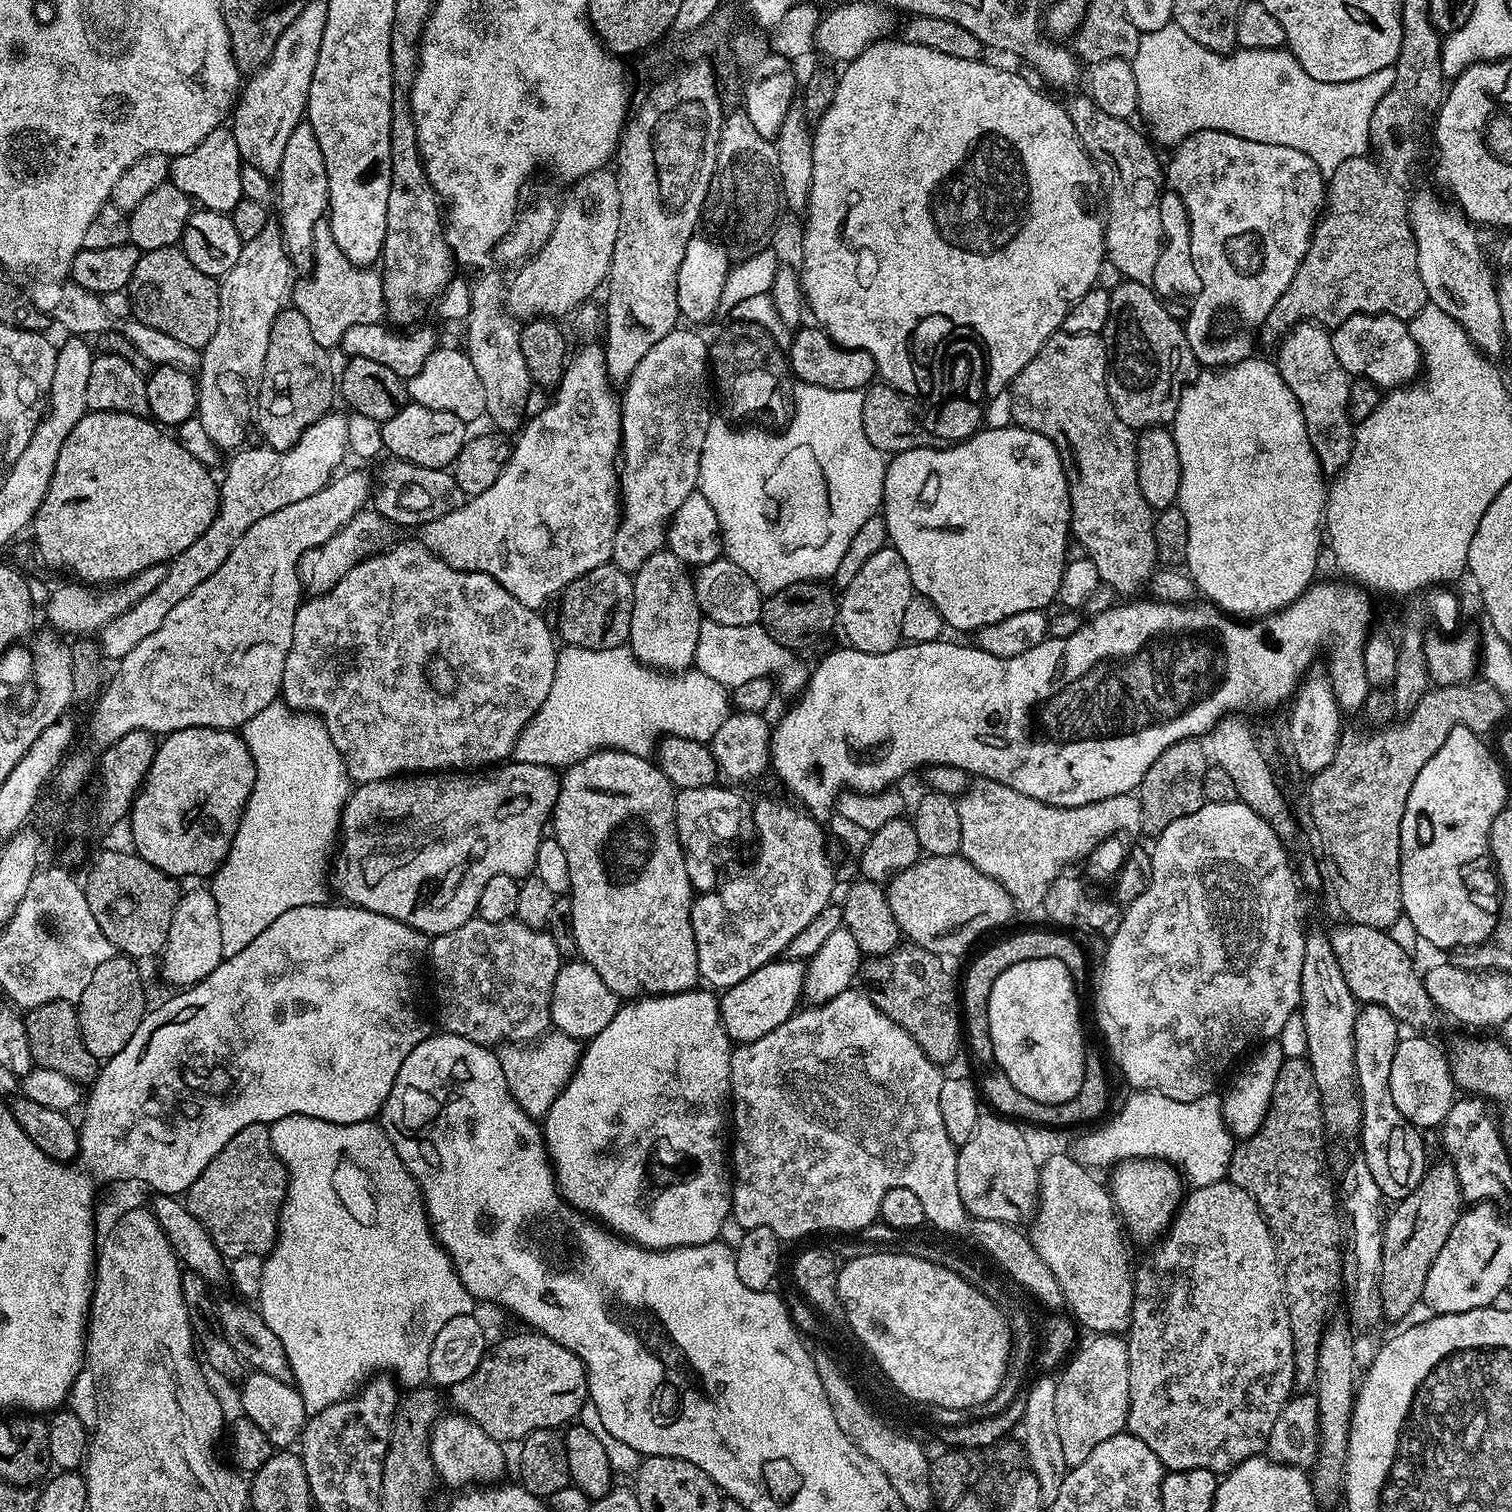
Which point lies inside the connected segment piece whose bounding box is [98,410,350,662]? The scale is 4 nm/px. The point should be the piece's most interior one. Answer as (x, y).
(258, 481)

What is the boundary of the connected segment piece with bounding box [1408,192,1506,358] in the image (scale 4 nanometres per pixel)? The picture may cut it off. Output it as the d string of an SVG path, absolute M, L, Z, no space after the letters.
M1432 192L1411 197L1408 220L1416 239L1418 274L1422 274L1429 301L1459 322L1483 355L1497 358L1506 351L1502 310L1496 293L1498 284L1494 276L1492 280L1492 272L1484 261L1477 229L1459 207L1451 207L1447 208Z

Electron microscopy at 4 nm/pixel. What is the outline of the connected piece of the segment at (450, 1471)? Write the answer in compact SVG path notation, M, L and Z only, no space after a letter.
M459 1414L451 1415L441 1415L433 1424L430 1434L430 1458L436 1467L437 1477L456 1488L452 1490L467 1489L467 1484L495 1485L504 1472L505 1445L490 1438L490 1434L486 1434L486 1430L482 1430L482 1426L478 1426L470 1418Z

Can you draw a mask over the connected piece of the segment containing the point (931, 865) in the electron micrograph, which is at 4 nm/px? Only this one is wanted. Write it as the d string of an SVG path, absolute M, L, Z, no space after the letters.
M929 856L917 860L914 866L902 870L887 881L886 893L890 910L900 927L901 933L915 947L924 948L927 952L933 952L936 956L960 956L983 932L991 928L1000 928L1012 916L1014 901L1012 895L1006 891L1000 883L986 874L982 874L963 856Z

